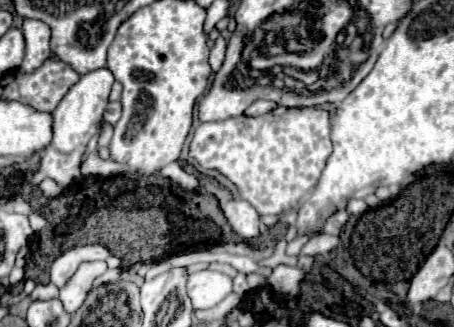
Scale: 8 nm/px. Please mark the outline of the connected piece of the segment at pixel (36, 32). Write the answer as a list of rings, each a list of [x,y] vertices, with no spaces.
[[[24,18],[22,20],[22,32],[26,38],[26,56],[20,64],[22,72],[30,72],[36,70],[46,58],[52,56],[50,52],[50,26],[42,20],[30,20]]]

